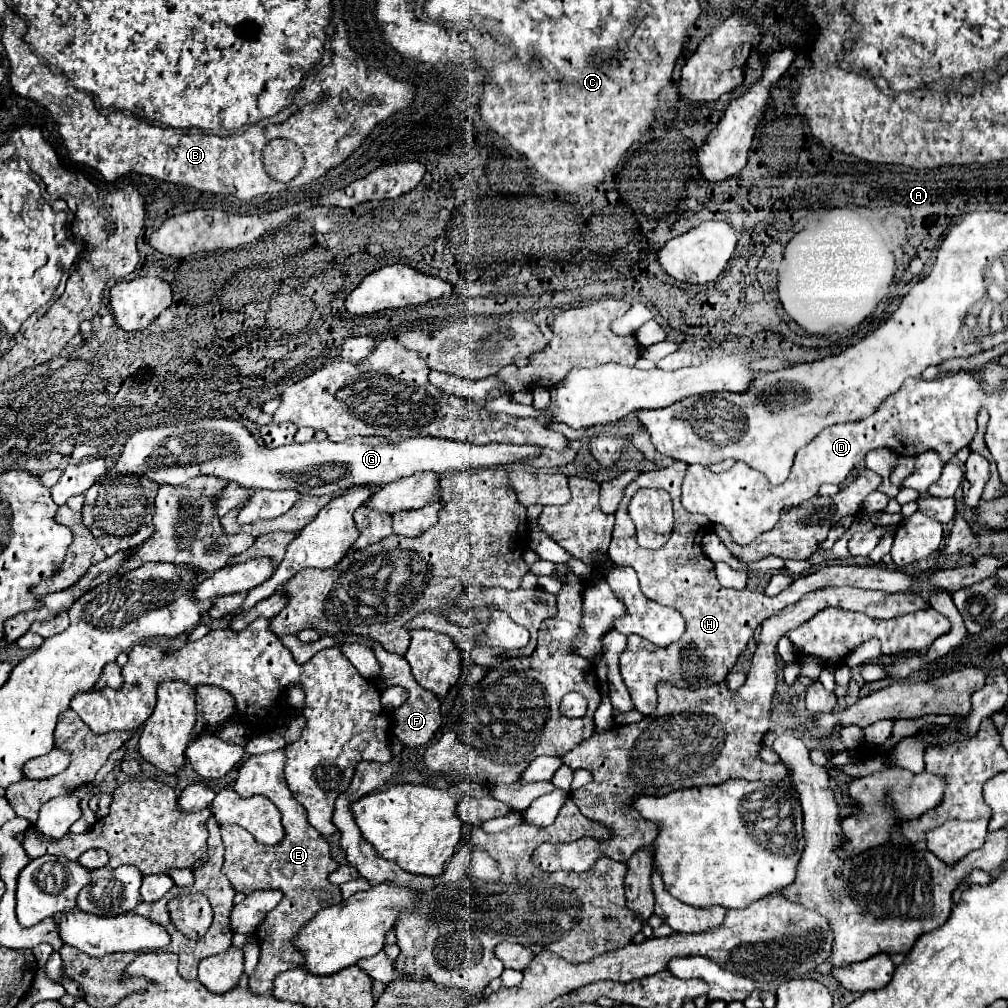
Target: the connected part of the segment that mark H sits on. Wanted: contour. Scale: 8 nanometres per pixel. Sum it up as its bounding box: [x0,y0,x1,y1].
[609,461,1005,715]

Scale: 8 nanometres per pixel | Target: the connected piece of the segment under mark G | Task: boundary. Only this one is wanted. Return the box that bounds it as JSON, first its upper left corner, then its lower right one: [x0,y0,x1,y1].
[113,419,541,495]

